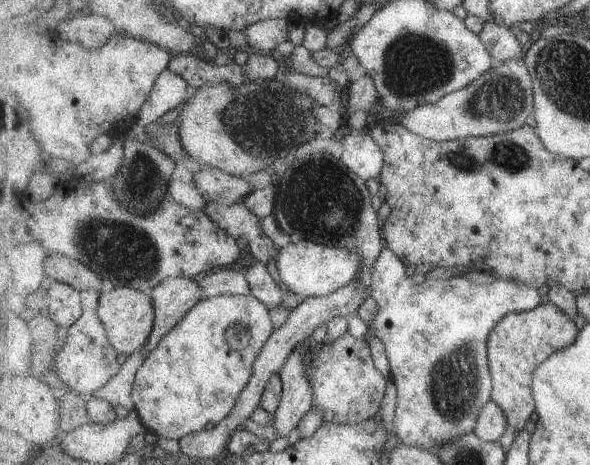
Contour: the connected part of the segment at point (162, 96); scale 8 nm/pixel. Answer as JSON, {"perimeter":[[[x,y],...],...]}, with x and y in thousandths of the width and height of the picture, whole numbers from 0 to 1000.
{"perimeter":[[[285,146],[275,153],[251,215],[232,245],[231,265],[247,277],[268,262],[275,247],[320,213],[319,189],[317,176],[305,161]]]}

